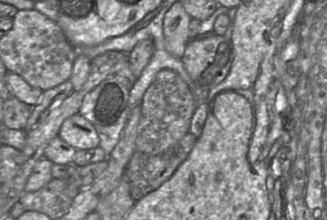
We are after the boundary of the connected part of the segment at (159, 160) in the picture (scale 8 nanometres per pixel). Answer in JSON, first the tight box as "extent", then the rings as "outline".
{"extent":[124,134,197,201],"outline":[[[185,134],[176,144],[158,155],[135,152],[124,171],[124,178],[130,186],[135,201],[159,188],[187,159],[197,137]]]}

